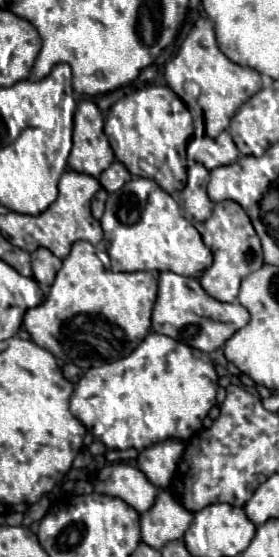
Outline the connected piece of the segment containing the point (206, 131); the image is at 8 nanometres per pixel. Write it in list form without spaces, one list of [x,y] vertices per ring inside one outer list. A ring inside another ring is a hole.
[[[200,17],[194,27],[190,29],[188,37],[181,43],[174,58],[163,67],[166,84],[174,89],[176,95],[182,97],[182,87],[186,81],[194,81],[200,85],[198,97],[198,113],[192,113],[194,134],[193,137],[218,137],[224,129],[228,129],[230,119],[240,109],[244,101],[248,101],[260,89],[260,73],[248,67],[240,67],[232,63],[220,49],[214,37],[214,27],[206,17]]]

